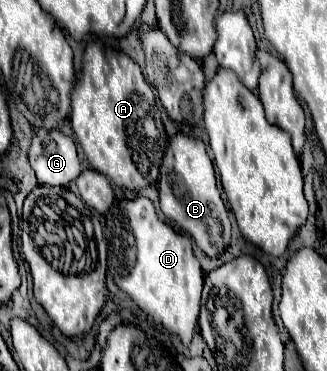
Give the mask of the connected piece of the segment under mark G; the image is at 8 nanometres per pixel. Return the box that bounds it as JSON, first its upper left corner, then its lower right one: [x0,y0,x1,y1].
[29,130,81,186]

